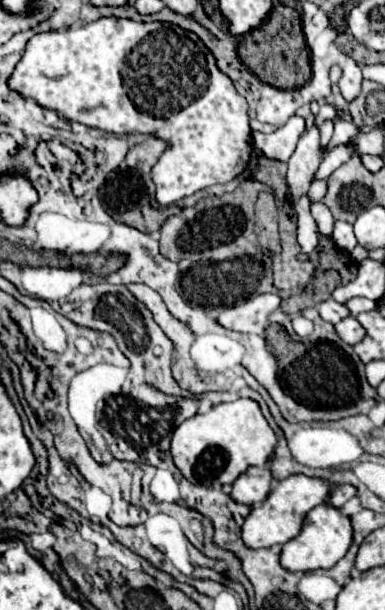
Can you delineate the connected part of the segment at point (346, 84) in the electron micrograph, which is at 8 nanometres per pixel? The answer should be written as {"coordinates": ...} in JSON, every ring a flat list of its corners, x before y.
{"coordinates":[[345,58,343,66,341,66,343,74,339,78,339,88,341,88,341,94,347,102,351,102,353,98,359,96,359,90,361,90,361,82,363,82,363,74,361,74,361,66,353,60,353,58]]}

